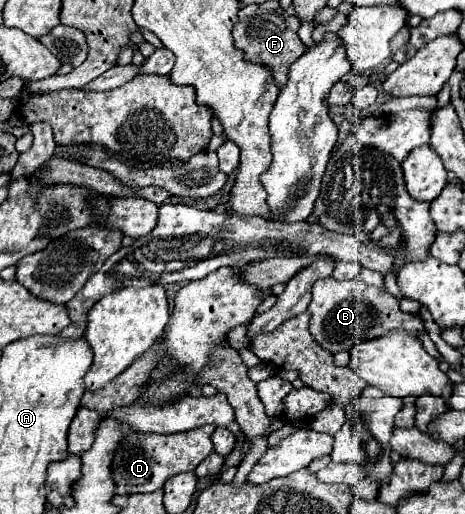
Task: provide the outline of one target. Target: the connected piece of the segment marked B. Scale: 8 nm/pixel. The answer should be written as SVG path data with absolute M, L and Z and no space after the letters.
M328 277L328 279L316 281L312 285L312 301L308 305L308 311L312 313L312 319L310 319L312 337L330 353L350 351L352 345L356 345L358 341L368 341L372 337L380 337L396 329L404 329L416 337L424 333L424 323L418 315L402 313L396 297L392 297L384 289L370 287L360 279L336 281Z

